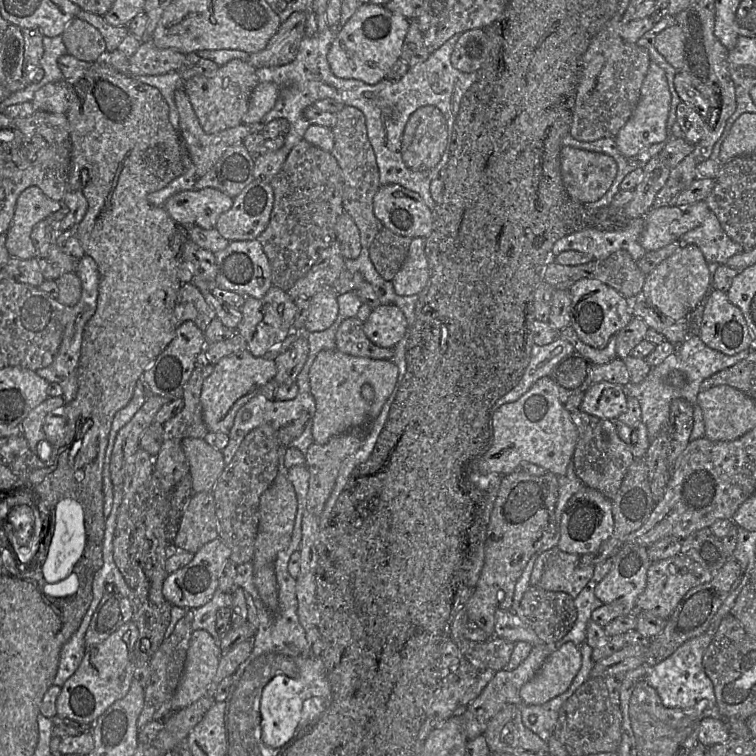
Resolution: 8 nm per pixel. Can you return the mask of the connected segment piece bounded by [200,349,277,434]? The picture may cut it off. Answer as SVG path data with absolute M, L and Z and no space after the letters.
M247 349L222 358L205 379L200 396L203 420L208 431L228 434L237 411L257 395L264 384L275 379L276 374L274 360L255 357Z

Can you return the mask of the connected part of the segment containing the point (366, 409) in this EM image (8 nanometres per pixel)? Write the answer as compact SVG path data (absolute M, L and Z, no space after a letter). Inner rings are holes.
M337 349L320 351L309 371L311 393L316 404L312 418L314 442L326 444L337 435L369 426L379 416L392 394L398 374L398 366L393 360L356 357ZM365 384L371 385L374 389L372 400L366 400L362 395L362 387Z

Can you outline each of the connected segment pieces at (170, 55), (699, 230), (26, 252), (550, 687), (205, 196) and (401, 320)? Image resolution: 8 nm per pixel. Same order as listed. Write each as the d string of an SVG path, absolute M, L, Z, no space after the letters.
M145 39L139 49L129 57L129 75L140 77L177 72L185 57L186 54L181 51L159 49L151 39Z
M711 210L703 223L685 233L680 241L683 245L698 246L710 266L725 264L732 256L745 250L727 235Z
M37 186L25 189L17 200L13 221L5 234L9 255L19 259L35 258L37 250L31 240L33 227L62 206L62 202L50 199Z
M573 642L554 649L536 675L521 687L522 702L542 705L564 693L579 672L581 664L580 647Z
M216 188L192 189L168 198L163 207L179 225L215 228L220 215L233 205L233 198Z
M381 304L372 309L363 326L371 342L383 348L395 348L406 332L407 321L397 306Z

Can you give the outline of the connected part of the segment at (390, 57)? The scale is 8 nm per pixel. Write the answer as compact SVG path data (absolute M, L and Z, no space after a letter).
M363 3L345 25L336 33L327 55L332 73L342 79L356 79L368 85L375 85L386 78L387 73L401 58L404 39L408 32L410 20L399 13L393 13L384 5Z

